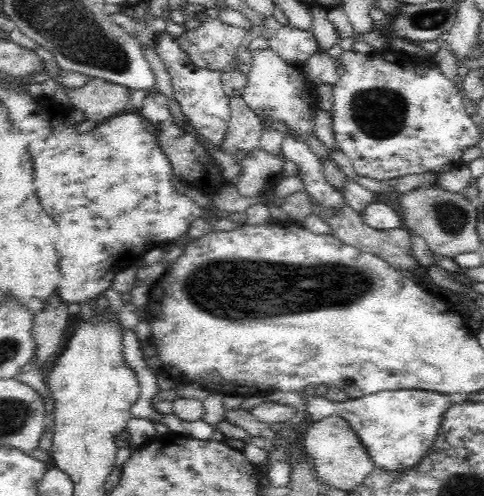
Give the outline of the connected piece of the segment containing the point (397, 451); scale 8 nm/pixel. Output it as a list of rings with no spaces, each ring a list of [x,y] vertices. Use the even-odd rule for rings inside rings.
[[[312,389],[300,392],[306,404],[306,416],[317,421],[328,416],[341,416],[360,437],[360,443],[368,452],[375,468],[386,472],[408,472],[424,458],[440,431],[447,408],[454,398],[428,390],[382,390],[357,399],[347,398],[343,403],[332,402],[316,395]]]

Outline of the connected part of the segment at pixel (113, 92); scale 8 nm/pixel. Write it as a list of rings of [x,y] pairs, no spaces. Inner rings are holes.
[[[91,78],[82,88],[68,89],[66,96],[72,109],[83,110],[85,120],[102,122],[104,119],[119,115],[131,110],[130,107],[131,90],[103,78]]]

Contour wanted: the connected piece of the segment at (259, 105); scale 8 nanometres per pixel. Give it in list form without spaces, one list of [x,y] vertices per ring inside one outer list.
[[[270,47],[259,49],[253,53],[252,66],[247,74],[248,82],[241,96],[246,105],[259,117],[267,116],[275,122],[284,122],[287,132],[300,142],[308,136],[316,136],[314,124],[317,105],[316,85],[310,81],[301,69],[300,65],[290,65],[275,50]]]

